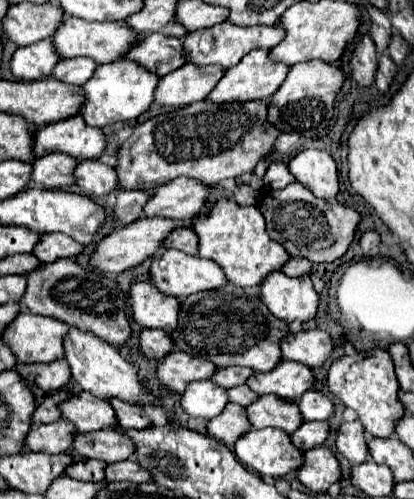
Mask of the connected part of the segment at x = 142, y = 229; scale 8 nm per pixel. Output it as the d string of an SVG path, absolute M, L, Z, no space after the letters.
M141 216L139 220L135 220L123 228L117 228L111 234L107 234L103 240L99 240L89 262L93 268L97 268L103 274L107 274L107 272L121 274L123 270L129 270L129 268L141 264L145 258L153 256L159 250L163 238L177 226L191 226L191 220L167 220L167 218Z

